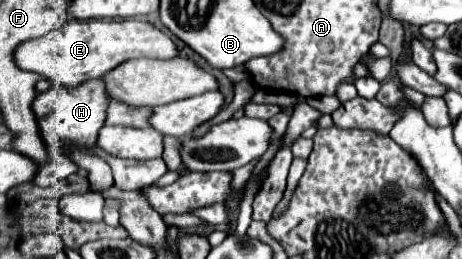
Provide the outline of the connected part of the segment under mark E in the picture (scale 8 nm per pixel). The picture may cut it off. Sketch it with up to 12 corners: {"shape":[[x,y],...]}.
{"shape":[[76,21],[16,51],[62,87],[136,57],[172,59],[174,41],[136,21]]}

